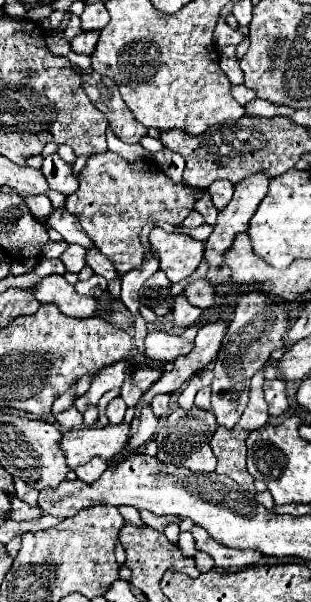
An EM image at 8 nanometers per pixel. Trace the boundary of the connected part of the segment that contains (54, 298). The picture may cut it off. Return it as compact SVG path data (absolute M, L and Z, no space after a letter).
M50 274L42 278L36 286L30 288L40 304L56 304L62 314L74 318L96 316L100 304L92 296L80 296L72 284L66 282L60 274Z

